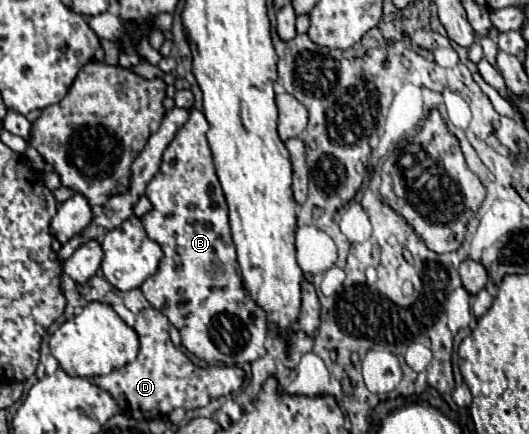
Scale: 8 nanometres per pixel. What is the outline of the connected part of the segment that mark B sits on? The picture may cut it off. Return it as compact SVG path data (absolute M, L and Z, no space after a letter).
M192 109L184 127L176 133L170 145L164 149L162 163L154 179L146 187L146 197L152 203L152 211L142 217L146 233L160 247L164 257L160 259L158 271L142 283L142 293L148 303L166 315L170 323L180 331L182 345L202 361L218 361L228 367L252 363L258 357L266 355L266 337L270 333L268 313L256 305L244 287L242 273L236 261L236 247L232 243L230 225L228 225L228 207L218 183L212 153L206 141L208 121L202 111Z

